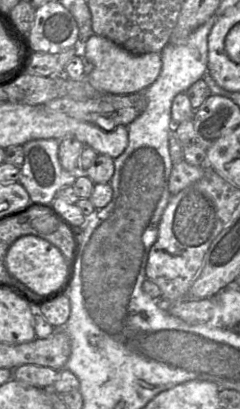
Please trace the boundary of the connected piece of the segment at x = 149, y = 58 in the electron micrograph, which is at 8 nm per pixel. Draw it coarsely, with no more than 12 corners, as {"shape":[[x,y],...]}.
{"shape":[[97,34],[79,46],[101,93],[144,92],[160,53],[133,54]]}

